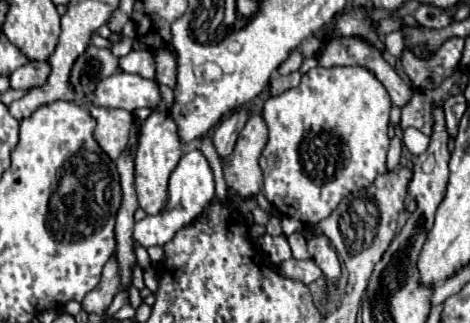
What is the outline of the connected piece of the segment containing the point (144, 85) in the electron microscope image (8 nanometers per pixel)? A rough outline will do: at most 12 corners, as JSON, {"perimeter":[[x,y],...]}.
{"perimeter":[[114,73],[96,85],[92,105],[156,107],[156,81]]}

